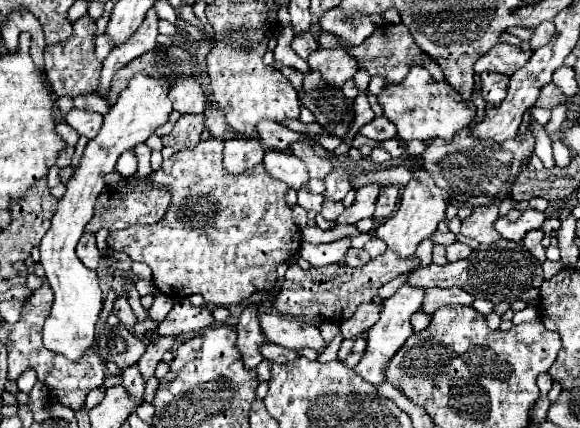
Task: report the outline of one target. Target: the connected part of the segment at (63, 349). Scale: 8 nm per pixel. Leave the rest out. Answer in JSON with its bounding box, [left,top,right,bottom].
[40,73,172,361]

